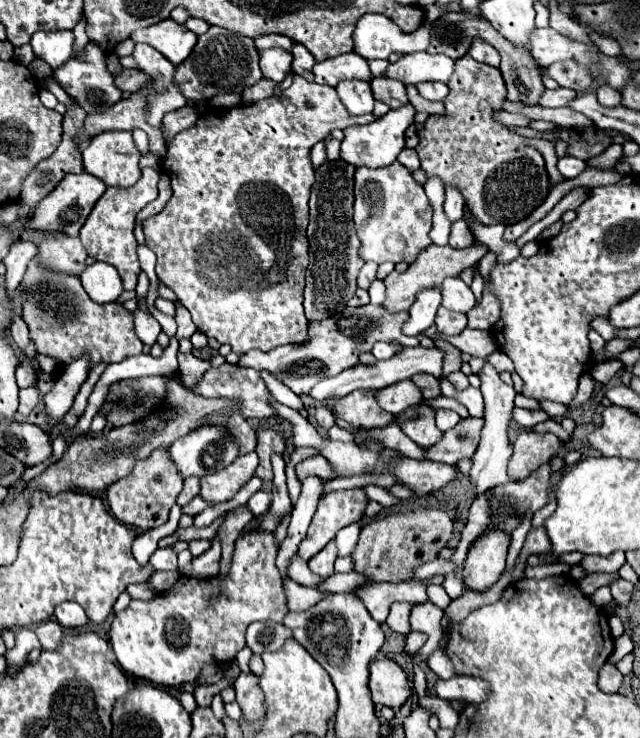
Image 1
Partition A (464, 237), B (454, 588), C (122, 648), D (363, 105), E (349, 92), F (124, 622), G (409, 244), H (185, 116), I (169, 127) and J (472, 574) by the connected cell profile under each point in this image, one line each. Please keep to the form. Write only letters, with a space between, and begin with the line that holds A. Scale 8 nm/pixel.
A
B
C F
D E
G
H I
J

